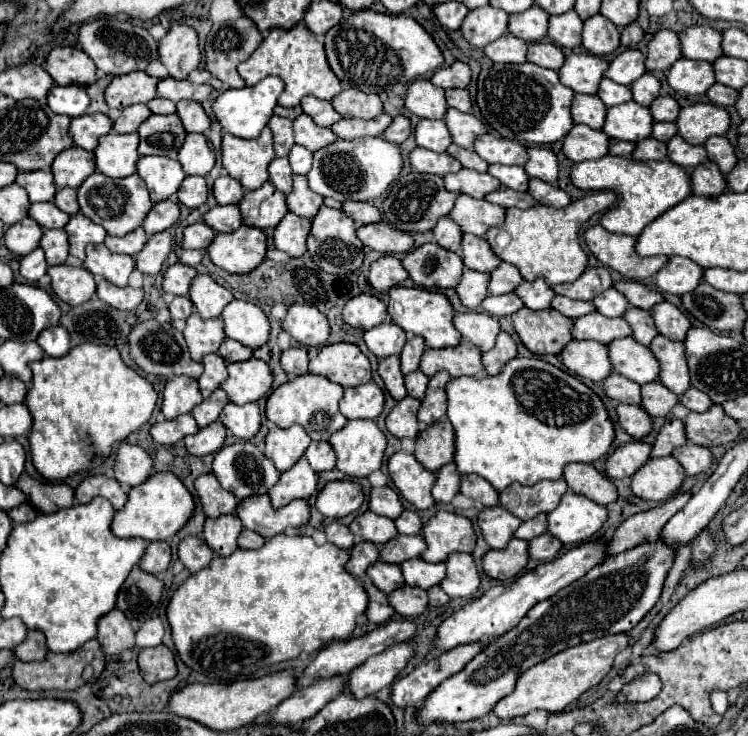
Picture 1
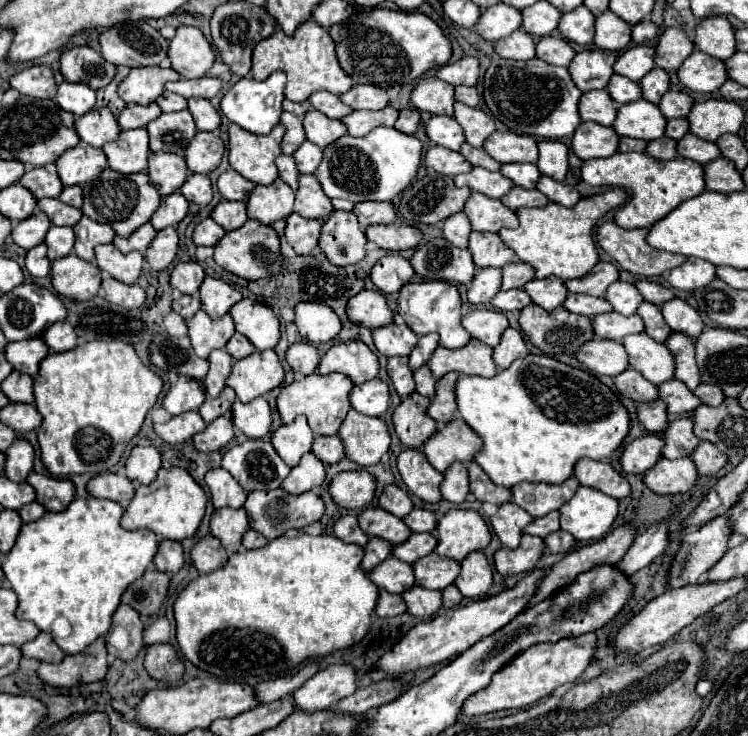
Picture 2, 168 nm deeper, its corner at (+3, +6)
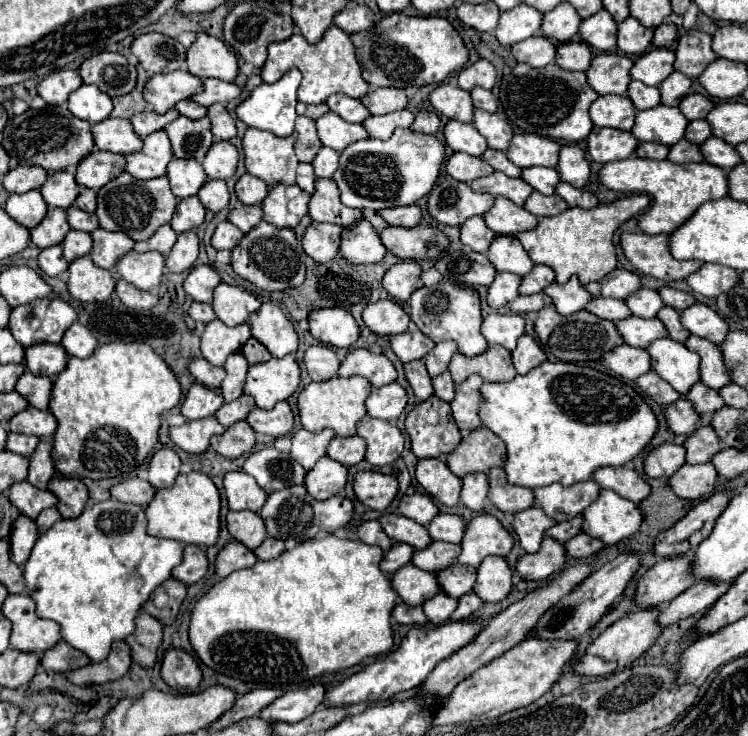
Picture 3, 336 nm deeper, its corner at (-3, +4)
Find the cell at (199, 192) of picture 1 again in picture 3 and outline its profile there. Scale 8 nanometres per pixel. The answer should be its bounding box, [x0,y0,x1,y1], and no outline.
[198,180,230,212]

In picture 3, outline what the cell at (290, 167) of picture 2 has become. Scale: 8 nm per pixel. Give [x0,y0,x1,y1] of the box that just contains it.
[298,164,316,194]

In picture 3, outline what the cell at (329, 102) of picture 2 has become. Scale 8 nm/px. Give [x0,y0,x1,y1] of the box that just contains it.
[326,94,372,122]

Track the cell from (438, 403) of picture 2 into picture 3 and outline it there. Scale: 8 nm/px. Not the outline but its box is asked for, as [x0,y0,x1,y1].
[450,376,484,432]

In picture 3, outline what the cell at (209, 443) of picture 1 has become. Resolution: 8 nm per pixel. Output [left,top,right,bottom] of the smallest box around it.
[212,420,256,458]

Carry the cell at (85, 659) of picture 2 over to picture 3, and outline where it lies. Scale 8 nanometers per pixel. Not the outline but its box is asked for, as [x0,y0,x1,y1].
[68,642,132,686]

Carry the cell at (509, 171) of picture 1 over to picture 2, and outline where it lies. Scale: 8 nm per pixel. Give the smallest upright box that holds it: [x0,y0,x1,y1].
[500,164,540,188]

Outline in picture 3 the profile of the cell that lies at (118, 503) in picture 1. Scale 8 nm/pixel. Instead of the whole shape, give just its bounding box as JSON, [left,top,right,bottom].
[112,478,156,506]

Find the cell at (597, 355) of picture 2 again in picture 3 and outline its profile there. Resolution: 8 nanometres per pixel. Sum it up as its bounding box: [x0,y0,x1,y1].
[604,344,652,380]

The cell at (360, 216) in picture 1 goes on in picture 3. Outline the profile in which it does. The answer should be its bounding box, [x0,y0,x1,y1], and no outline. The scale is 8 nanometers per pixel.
[378,206,422,226]

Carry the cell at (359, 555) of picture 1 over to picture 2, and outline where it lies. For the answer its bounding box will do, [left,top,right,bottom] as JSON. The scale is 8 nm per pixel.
[362,538,392,572]

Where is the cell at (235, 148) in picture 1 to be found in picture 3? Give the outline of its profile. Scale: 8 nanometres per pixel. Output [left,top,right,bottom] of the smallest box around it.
[244,128,298,186]

